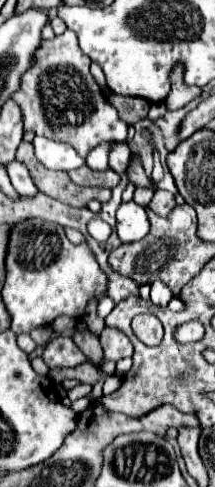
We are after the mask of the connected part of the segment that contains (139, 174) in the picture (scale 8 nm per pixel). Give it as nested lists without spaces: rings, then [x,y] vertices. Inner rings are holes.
[[[136,153],[130,157],[130,165],[128,165],[128,169],[126,169],[126,175],[128,175],[130,183],[134,183],[136,187],[154,187],[154,183],[146,177],[144,167],[142,167],[142,163],[140,163],[140,157],[138,157]]]

